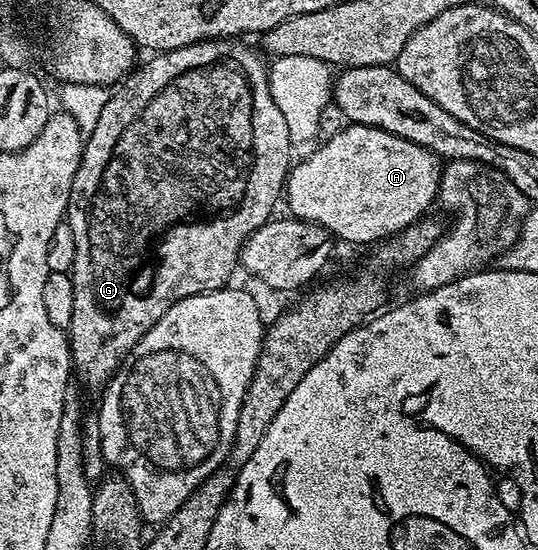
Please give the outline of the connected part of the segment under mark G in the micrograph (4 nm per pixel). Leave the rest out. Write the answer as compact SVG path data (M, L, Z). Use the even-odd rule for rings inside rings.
M211 71L213 75L189 73L177 75L177 79L169 79L169 87L165 87L165 96L157 99L157 103L149 103L145 111L141 111L141 119L137 123L129 123L117 131L105 131L105 119L99 119L97 128L88 132L85 151L81 154L81 168L73 182L71 206L67 212L67 222L75 233L75 249L77 256L73 262L73 284L75 285L75 313L71 313L71 325L67 328L71 367L81 378L80 386L104 388L109 380L117 374L119 368L130 358L133 346L151 330L180 299L192 295L200 295L202 291L219 291L230 282L233 270L239 267L239 256L245 242L274 214L273 206L277 198L282 198L288 180L291 165L285 161L285 128L281 127L283 113L277 115L249 115L249 101L244 83L235 71ZM273 119L273 127L253 127L253 123L269 123Z

